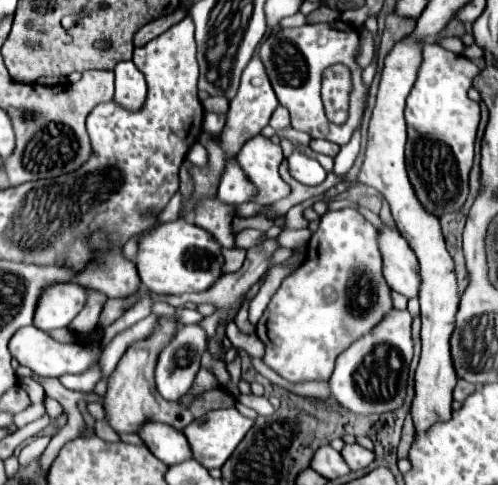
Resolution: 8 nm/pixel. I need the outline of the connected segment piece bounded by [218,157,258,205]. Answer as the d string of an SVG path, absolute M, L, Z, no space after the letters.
M234 157L234 163L226 165L226 175L222 175L222 183L218 187L218 197L226 203L240 205L254 199L256 193L258 189L254 189L250 179L246 179L246 173L238 167L238 159Z

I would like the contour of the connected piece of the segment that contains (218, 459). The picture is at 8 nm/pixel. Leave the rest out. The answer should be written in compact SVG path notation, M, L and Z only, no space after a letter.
M218 409L218 411L208 411L206 415L202 415L202 419L196 419L182 433L186 435L186 439L194 451L194 459L198 463L202 463L206 469L214 469L214 467L222 467L226 463L226 459L232 455L232 451L244 439L244 435L248 433L248 429L252 425L254 425L254 421L240 415L238 409Z

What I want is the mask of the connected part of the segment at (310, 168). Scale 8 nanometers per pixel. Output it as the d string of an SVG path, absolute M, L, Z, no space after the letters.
M292 153L288 157L288 173L302 185L320 185L326 179L326 169L310 157Z

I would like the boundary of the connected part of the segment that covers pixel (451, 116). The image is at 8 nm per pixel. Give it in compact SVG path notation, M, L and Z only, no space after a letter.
M422 43L422 63L406 99L406 171L422 207L432 215L460 211L468 197L468 175L474 161L474 141L480 123L480 105L468 97L478 67L464 55Z

